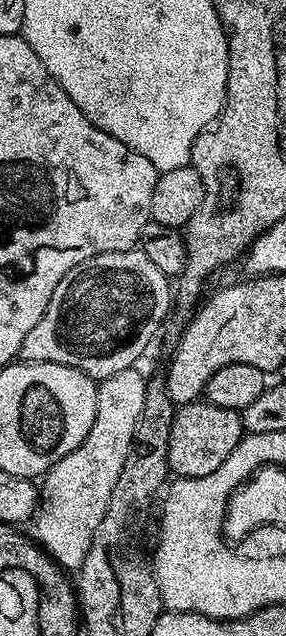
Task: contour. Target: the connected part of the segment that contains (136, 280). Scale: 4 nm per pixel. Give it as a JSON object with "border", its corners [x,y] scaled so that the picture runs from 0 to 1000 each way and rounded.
{"border":[[[490,388],[448,390],[437,396],[364,396],[304,412],[276,412],[192,450],[150,500],[108,517],[108,525],[80,531],[70,564],[108,572],[217,572],[248,575],[290,588],[322,591],[329,599],[371,597],[416,582],[469,577],[479,564],[521,547],[521,539],[549,528],[577,489],[598,484],[598,447],[570,431],[514,407]]]}

